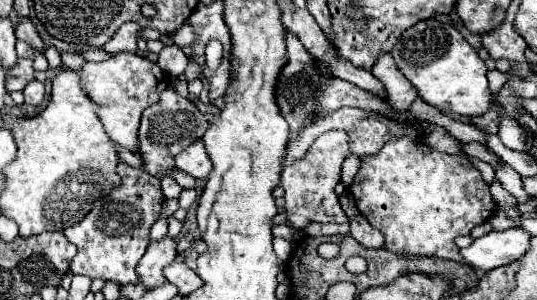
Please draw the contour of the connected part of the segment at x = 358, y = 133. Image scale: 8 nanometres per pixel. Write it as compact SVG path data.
M342 107L326 117L320 117L318 121L314 121L312 125L308 125L306 129L302 129L302 133L298 133L298 137L294 137L294 141L288 141L288 153L286 153L286 165L290 165L292 161L300 159L308 147L312 145L312 141L316 137L320 137L322 133L330 131L330 129L342 129L348 133L350 137L350 149L354 155L358 157L370 157L370 155L376 155L382 145L386 145L386 141L392 141L394 137L418 137L418 131L414 129L414 125L404 125L404 123L394 123L394 121L388 121L376 113L368 113L368 111L362 111L362 109L350 109L350 107Z

